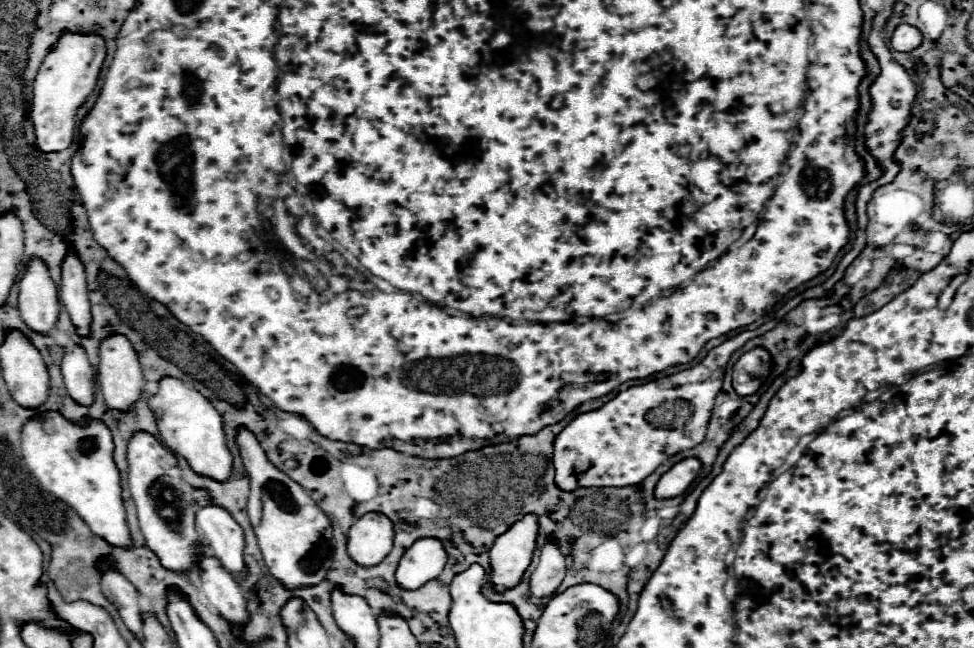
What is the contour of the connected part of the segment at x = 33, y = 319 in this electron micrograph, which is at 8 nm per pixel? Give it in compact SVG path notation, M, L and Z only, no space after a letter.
M31 260L19 282L19 312L23 322L39 334L51 334L59 316L57 284L51 280L41 260Z

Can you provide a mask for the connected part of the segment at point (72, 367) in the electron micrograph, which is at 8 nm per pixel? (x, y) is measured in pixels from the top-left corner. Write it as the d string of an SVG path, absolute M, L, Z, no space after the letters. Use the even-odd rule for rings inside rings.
M73 346L73 350L63 356L61 370L69 396L81 406L91 406L95 400L95 370L87 360L85 350Z

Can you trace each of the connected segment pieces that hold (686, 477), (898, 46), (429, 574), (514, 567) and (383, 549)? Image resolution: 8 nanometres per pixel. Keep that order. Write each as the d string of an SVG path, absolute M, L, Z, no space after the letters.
M685 458L681 462L677 462L671 470L667 470L657 486L655 486L655 498L657 500L667 500L667 498L675 498L681 496L691 482L695 480L693 474L701 470L701 462L697 458Z
M901 24L895 28L893 38L891 38L891 48L897 52L911 52L921 44L923 36L915 26L909 24Z
M435 538L417 540L401 558L395 582L403 590L417 590L425 582L435 580L447 564L447 554L443 544Z
M527 514L495 540L493 548L489 550L491 584L495 592L511 590L521 582L537 546L537 530L537 518Z
M365 514L349 528L347 554L355 564L363 568L379 564L391 552L391 548L393 524L383 514Z

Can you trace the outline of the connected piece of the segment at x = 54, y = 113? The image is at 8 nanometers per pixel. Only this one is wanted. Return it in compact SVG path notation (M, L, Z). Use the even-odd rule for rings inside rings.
M61 34L55 50L45 58L33 82L31 122L35 128L35 148L41 152L61 152L69 148L75 134L75 116L89 100L97 84L99 68L105 60L105 40L97 34Z

